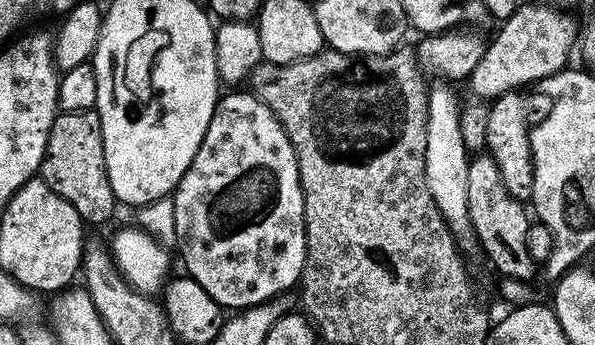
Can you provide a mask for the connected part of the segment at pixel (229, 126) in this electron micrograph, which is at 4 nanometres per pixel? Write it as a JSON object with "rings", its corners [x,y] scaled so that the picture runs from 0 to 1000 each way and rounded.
{"rings":[[[385,264],[385,272],[366,290],[361,322],[355,333],[355,357],[348,368],[348,391],[341,391],[341,414],[334,414],[334,438],[328,438],[328,461],[321,461],[321,484],[301,519],[297,545],[287,562],[291,609],[294,612],[294,699],[304,707],[304,745],[311,754],[309,788],[324,806],[361,878],[378,901],[410,901],[425,884],[439,884],[444,872],[455,872],[462,861],[484,852],[484,838],[501,823],[506,788],[513,771],[513,559],[506,551],[499,452],[492,435],[489,403],[482,403],[479,374],[469,345],[422,264]]]}

